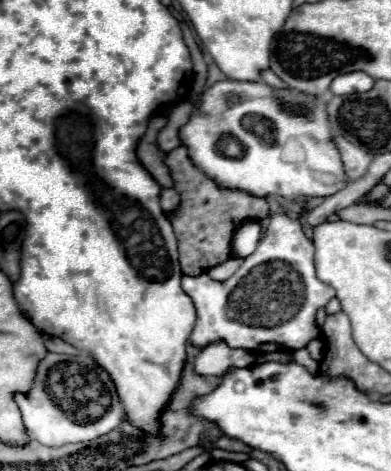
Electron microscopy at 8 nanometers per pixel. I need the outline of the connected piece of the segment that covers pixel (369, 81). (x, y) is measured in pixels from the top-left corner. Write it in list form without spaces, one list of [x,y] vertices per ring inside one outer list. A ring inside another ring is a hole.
[[[348,72],[342,74],[340,78],[332,80],[330,92],[340,96],[340,94],[354,94],[354,92],[366,92],[370,90],[374,84],[374,78],[364,74],[364,72]]]

